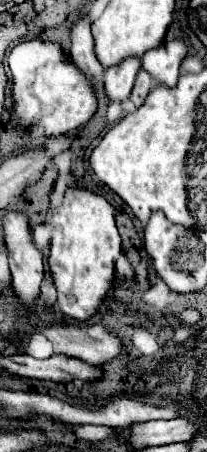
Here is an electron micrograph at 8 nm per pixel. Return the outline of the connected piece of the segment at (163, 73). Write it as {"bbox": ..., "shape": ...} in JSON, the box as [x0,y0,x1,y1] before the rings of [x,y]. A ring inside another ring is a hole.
{"bbox":[141,39,187,87],"shape":[[[169,39],[163,45],[147,51],[141,57],[141,67],[159,83],[175,87],[179,77],[179,65],[187,53],[187,47],[181,39]]]}

